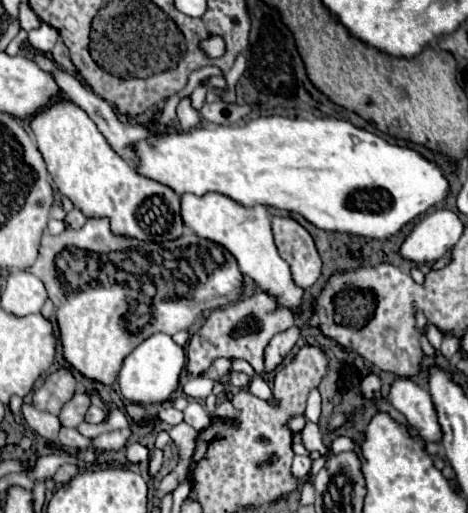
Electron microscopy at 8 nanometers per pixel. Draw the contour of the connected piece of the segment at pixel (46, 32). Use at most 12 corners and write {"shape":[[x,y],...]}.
{"shape":[[41,25],[29,33],[29,47],[35,53],[51,55],[57,31]]}

